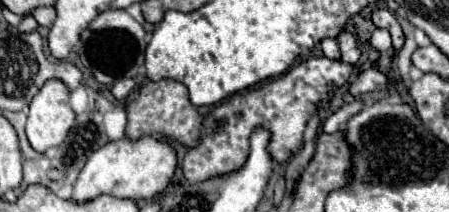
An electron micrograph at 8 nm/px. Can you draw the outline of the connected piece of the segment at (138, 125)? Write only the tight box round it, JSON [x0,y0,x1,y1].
[125,79,205,149]

